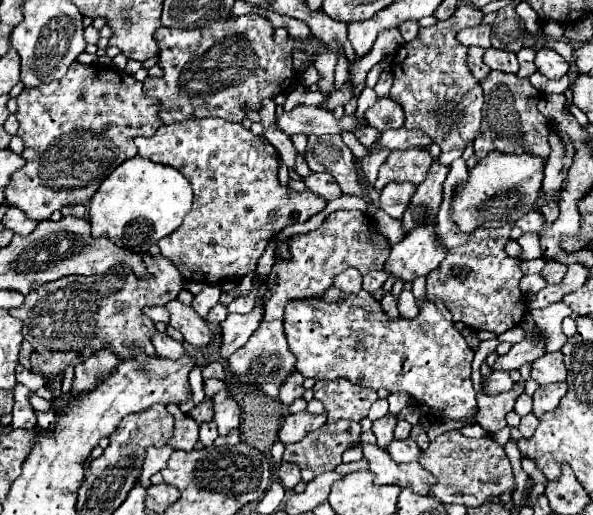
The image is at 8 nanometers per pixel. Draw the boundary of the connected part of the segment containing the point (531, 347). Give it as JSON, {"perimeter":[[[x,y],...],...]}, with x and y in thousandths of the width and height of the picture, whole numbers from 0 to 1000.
{"perimeter":[[[909,649],[906,668],[899,660],[879,660],[875,668],[865,668],[865,676],[852,691],[838,695],[831,707],[831,718],[855,718],[855,722],[872,718],[882,707],[899,703],[916,687],[919,687],[919,656],[916,656],[916,649]]]}

